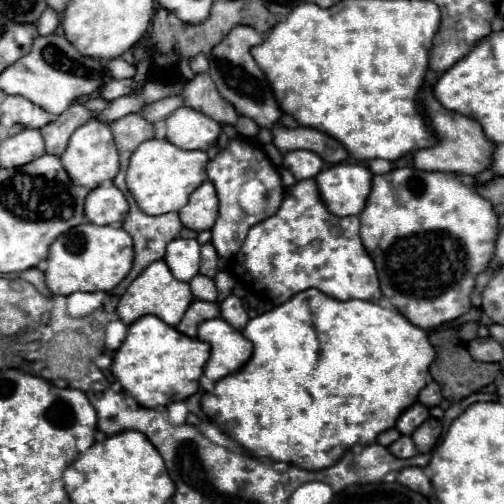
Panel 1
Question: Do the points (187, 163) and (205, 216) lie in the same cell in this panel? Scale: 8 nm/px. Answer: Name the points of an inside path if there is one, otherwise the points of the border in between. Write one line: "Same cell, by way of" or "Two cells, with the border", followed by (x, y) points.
Two cells, with the border (179, 212), (188, 203), (190, 195), (207, 180)

